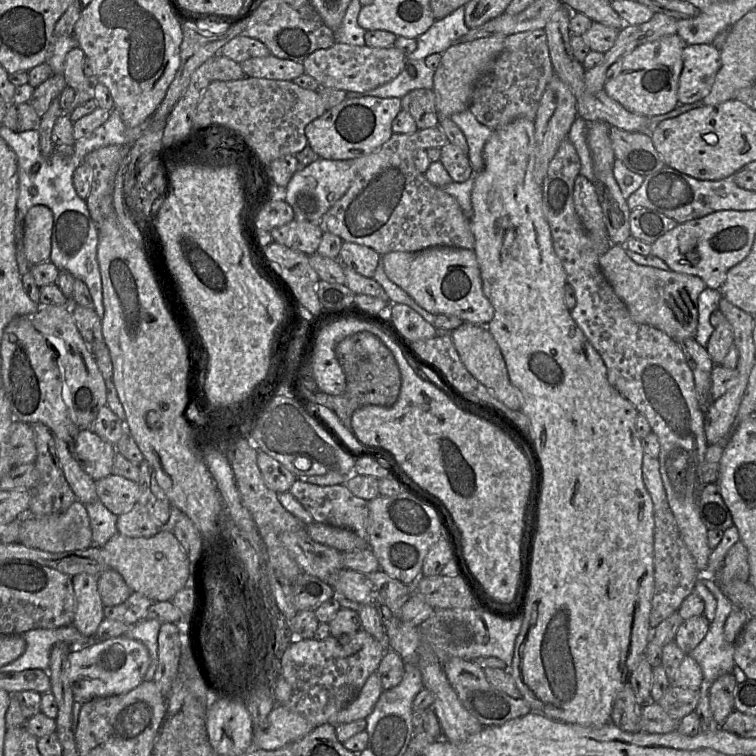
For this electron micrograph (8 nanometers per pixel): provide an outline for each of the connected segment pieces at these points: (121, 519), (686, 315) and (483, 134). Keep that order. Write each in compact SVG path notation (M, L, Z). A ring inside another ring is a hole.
M140 502L129 511L117 516L116 527L119 534L134 538L151 537L160 530L151 514Z
M612 245L599 259L599 267L616 295L623 301L632 320L638 324L655 327L674 340L695 338L698 326L698 298L707 287L698 276L638 265L626 253L622 245Z
M469 110L453 114L450 119L466 139L469 148L467 156L474 173L480 173L484 168L483 149L493 130L479 123Z

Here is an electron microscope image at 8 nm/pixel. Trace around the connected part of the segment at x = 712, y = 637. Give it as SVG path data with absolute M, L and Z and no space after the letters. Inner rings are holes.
M699 575L699 581L714 595L717 600L716 614L710 623L709 630L701 643L688 655L700 666L703 673L701 687L709 688L720 676L732 673L734 647L724 637L724 625L734 605L723 594L714 578Z

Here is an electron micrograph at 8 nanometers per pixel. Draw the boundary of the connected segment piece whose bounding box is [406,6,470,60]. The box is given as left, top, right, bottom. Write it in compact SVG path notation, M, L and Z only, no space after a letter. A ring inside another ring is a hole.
M464 6L450 15L436 19L432 26L417 38L417 48L407 54L408 60L424 60L434 53L443 53L454 41L468 33L470 29L464 20Z

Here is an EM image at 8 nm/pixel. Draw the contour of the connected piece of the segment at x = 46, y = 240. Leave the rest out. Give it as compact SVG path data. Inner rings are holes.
M45 205L31 207L23 221L23 249L30 265L50 261L53 213Z

